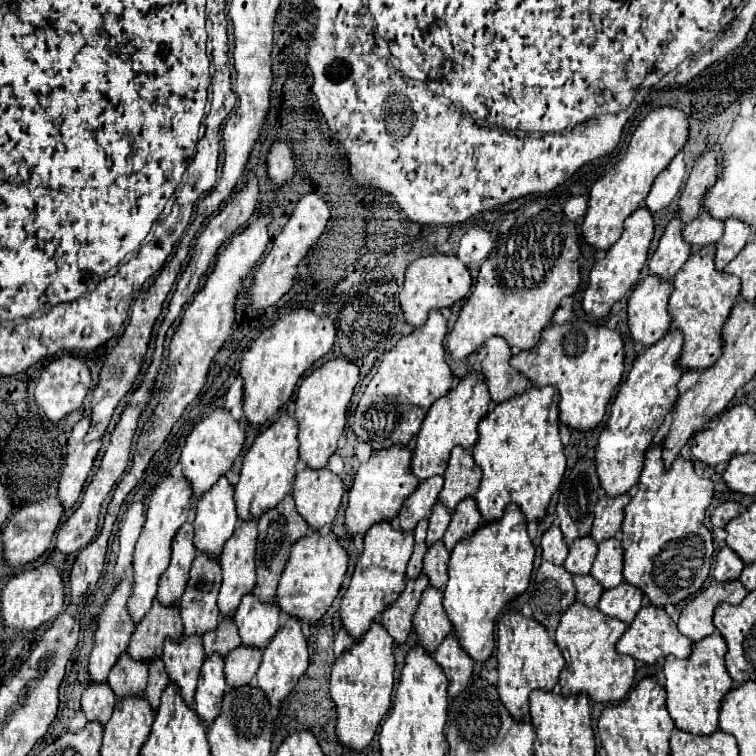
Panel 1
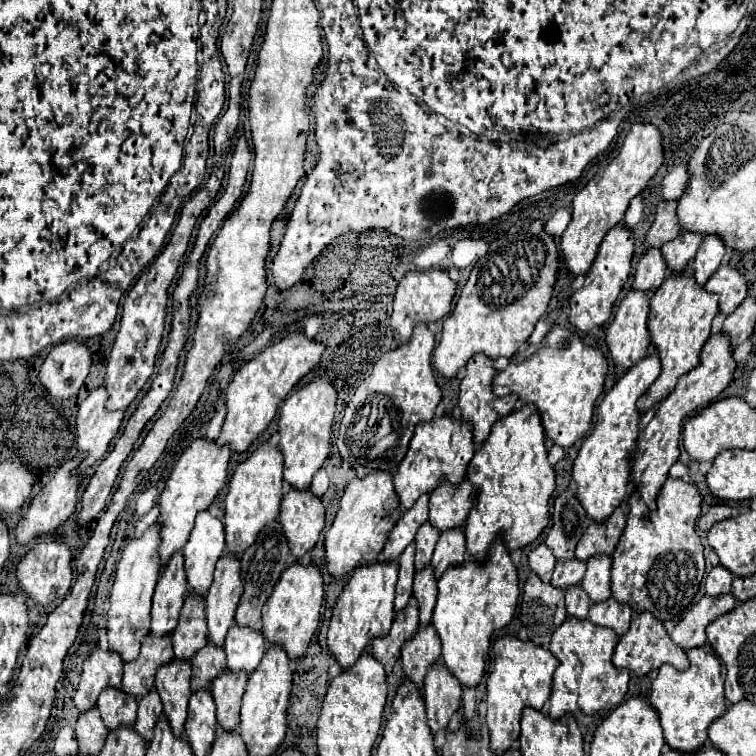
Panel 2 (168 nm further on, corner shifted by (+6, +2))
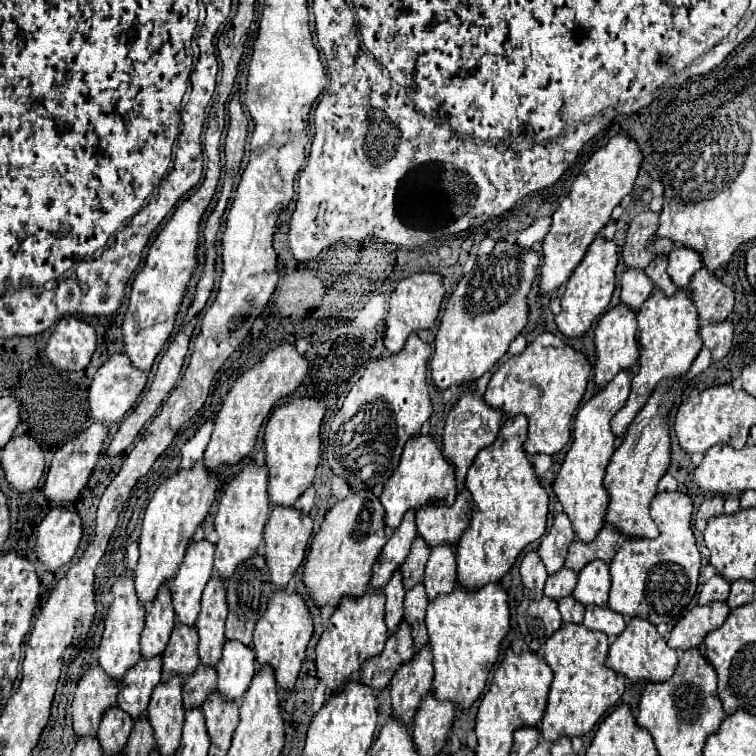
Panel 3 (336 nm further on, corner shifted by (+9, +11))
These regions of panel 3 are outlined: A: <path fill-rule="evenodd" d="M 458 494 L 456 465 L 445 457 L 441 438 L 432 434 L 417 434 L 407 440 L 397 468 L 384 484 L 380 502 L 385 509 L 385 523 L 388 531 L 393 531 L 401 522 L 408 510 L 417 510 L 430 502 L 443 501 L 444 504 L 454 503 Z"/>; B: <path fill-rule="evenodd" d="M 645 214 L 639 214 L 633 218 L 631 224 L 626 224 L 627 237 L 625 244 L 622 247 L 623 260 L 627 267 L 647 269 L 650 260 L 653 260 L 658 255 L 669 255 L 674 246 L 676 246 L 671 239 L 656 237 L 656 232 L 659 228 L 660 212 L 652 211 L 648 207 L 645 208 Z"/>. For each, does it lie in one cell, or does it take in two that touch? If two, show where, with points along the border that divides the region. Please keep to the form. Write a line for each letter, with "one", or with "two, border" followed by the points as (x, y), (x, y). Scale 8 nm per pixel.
A: one
B: one

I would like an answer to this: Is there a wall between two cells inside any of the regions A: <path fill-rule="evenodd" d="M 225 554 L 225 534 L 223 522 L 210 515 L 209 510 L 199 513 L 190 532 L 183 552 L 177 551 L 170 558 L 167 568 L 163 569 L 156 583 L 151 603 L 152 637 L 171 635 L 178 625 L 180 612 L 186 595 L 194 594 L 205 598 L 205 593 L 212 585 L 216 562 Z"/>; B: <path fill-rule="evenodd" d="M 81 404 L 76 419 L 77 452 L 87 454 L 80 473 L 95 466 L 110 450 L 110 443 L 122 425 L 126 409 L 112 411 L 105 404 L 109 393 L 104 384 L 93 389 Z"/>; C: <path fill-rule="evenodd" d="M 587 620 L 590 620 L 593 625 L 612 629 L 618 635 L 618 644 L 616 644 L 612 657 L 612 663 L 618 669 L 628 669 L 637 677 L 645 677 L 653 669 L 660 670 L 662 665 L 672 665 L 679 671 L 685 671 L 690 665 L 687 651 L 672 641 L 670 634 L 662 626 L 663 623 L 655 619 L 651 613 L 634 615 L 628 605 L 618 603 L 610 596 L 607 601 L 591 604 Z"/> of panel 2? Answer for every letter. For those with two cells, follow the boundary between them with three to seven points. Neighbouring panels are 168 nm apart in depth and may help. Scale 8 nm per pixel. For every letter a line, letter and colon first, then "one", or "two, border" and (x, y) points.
A: two, border (183, 552), (183, 568), (187, 594)
B: one
C: two, border (634, 615), (630, 619), (626, 632), (618, 637)

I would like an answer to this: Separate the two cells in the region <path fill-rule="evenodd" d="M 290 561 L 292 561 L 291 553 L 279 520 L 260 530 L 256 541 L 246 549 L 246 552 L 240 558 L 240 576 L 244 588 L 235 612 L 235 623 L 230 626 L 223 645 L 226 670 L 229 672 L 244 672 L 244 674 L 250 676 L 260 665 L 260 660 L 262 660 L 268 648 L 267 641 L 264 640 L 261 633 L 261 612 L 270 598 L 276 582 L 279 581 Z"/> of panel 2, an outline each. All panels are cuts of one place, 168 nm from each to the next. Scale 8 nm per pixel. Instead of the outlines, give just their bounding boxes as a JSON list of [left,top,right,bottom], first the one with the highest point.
[[235,520,292,631],[223,622,268,676]]

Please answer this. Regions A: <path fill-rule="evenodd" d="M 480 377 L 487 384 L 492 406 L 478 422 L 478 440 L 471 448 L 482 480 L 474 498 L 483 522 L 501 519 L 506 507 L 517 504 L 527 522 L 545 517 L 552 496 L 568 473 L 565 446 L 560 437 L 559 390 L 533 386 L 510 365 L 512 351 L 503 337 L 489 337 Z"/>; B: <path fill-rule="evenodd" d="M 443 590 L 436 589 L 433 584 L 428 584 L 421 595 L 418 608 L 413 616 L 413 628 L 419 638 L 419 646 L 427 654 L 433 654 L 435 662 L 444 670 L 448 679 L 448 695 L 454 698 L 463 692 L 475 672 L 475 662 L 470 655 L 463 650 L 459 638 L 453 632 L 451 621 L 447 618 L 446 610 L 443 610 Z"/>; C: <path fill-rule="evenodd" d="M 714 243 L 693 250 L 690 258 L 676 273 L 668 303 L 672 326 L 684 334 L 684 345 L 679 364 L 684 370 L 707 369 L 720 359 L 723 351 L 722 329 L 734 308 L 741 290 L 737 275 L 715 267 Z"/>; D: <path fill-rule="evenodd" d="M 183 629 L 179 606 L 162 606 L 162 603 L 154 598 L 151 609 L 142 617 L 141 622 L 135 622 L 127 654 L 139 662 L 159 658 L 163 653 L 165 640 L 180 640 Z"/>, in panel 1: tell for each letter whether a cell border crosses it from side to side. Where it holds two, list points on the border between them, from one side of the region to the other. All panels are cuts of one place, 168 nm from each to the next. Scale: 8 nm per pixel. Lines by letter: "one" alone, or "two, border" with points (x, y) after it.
A: two, border (533, 386), (516, 396), (492, 404)
B: two, border (452, 632), (439, 643), (433, 654)
C: one
D: one

